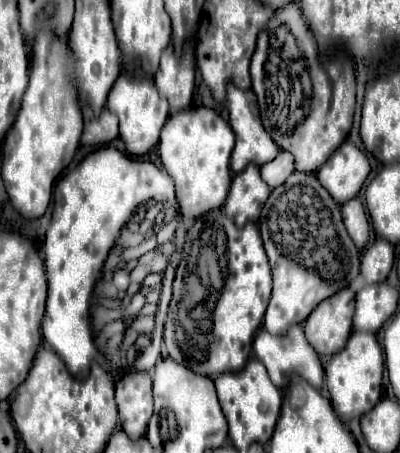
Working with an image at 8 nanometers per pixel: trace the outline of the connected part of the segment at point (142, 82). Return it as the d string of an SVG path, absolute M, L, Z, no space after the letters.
M139 70L133 76L121 74L117 78L107 98L107 110L115 112L115 116L119 118L119 136L125 142L127 152L133 156L147 154L159 142L159 132L169 116L167 100L159 96L153 80L143 76Z

